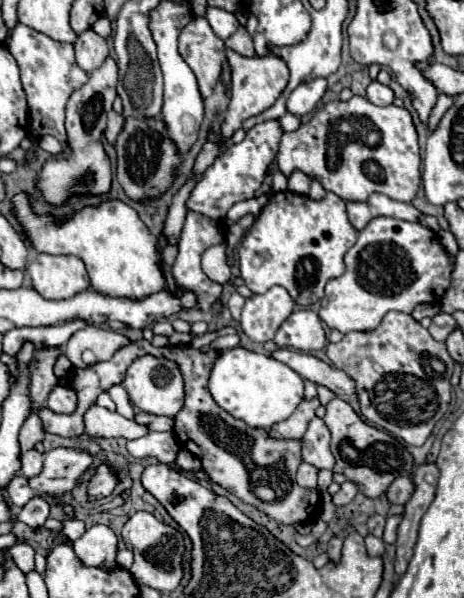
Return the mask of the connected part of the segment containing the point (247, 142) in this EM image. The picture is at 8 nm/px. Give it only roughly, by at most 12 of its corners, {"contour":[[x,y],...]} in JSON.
{"contour":[[277,119],[205,171],[187,209],[219,221],[251,199],[277,157]]}

